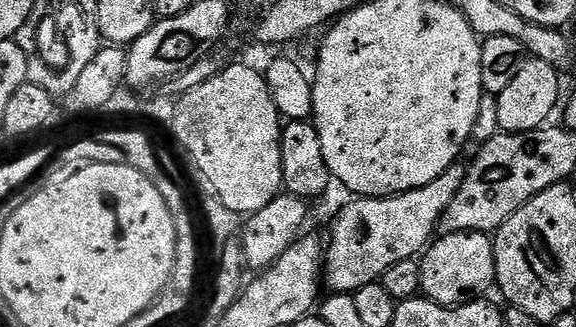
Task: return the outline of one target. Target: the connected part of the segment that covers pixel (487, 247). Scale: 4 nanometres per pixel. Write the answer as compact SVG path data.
M467 230L457 234L444 234L423 251L420 267L423 297L440 306L465 306L467 302L483 299L487 295L484 293L493 289L496 281L493 239L488 234Z

